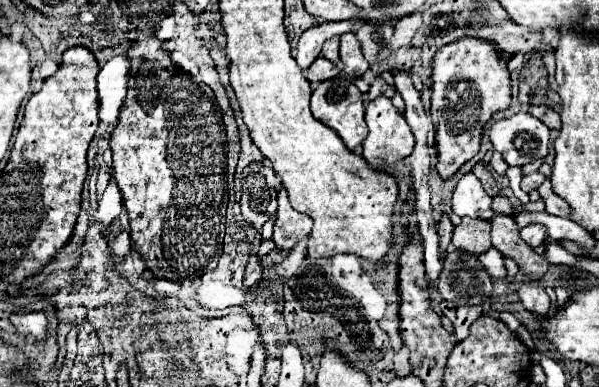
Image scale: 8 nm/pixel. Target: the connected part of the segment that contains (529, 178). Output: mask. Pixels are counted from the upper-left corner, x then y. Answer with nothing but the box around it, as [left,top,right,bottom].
[521,170,545,192]

